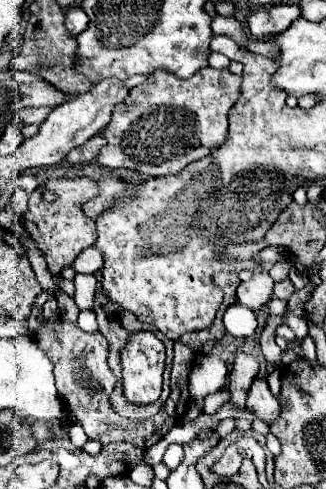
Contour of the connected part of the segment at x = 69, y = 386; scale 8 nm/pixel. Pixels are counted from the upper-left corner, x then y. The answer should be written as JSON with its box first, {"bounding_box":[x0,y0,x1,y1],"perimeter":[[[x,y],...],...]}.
{"bounding_box":[37,318,195,448],"perimeter":[[[57,318],[55,322],[41,326],[41,330],[37,334],[37,346],[53,362],[57,392],[59,392],[61,400],[65,402],[65,406],[69,408],[69,412],[83,424],[83,430],[89,436],[89,440],[97,440],[101,444],[133,442],[137,446],[149,448],[151,444],[159,442],[159,438],[163,438],[179,422],[179,418],[183,418],[183,414],[187,410],[187,400],[189,400],[189,394],[185,392],[187,370],[191,370],[195,354],[180,339],[176,340],[174,344],[175,358],[173,358],[171,382],[173,382],[173,390],[181,390],[181,392],[169,394],[169,400],[165,402],[161,412],[151,420],[149,428],[145,428],[143,424],[125,424],[125,418],[119,418],[111,410],[109,394],[115,388],[115,376],[107,366],[107,340],[103,338],[101,332],[89,334],[89,332],[83,332],[77,324],[73,324],[65,318]]]}

